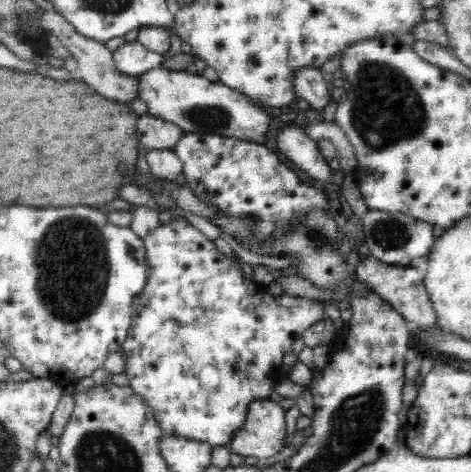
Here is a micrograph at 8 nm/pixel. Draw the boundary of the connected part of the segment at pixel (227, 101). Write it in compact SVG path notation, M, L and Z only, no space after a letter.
M163 64L152 67L149 71L137 77L136 97L145 103L146 113L156 119L173 123L186 134L221 135L247 141L263 141L264 133L266 133L268 125L272 123L272 119L264 110L264 106L248 100L248 96L233 91L219 82L209 81L205 76L190 75L185 71L174 71L170 67L164 67Z

